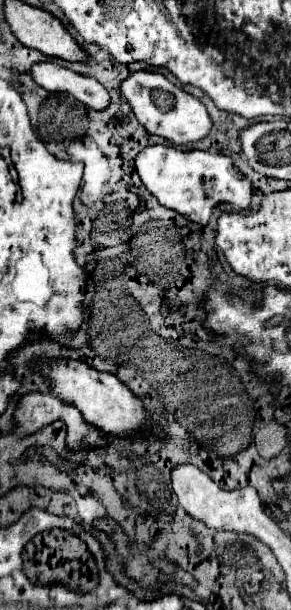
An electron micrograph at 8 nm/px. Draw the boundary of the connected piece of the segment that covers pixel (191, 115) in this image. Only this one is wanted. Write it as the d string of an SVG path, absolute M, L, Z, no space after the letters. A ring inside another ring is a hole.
M134 72L128 80L122 82L122 96L130 102L134 116L146 128L148 134L162 136L174 144L190 144L204 140L212 130L212 118L206 106L158 72ZM154 90L164 92L164 102L154 102ZM170 94L172 94L172 102L168 102Z

